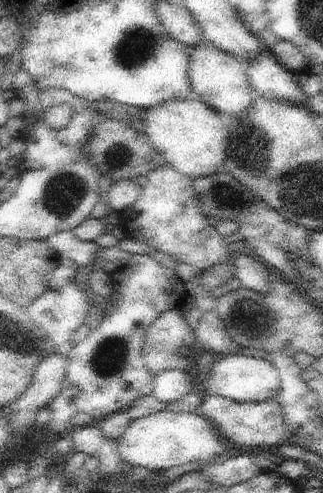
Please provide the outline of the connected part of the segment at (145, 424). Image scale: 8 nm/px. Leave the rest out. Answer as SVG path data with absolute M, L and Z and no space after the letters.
M159 411L149 417L139 417L127 425L117 439L117 449L123 461L131 467L145 467L151 471L167 471L187 463L211 463L215 457L227 453L231 445L215 431L215 427L195 413Z

